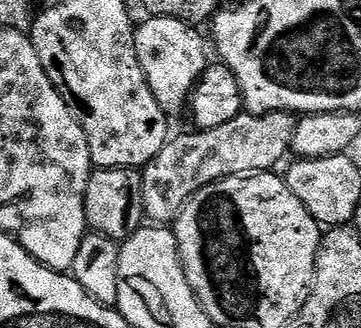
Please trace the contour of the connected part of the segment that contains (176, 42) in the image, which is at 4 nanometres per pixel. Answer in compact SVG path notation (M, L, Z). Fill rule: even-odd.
M168 16L148 17L145 20L136 28L138 61L142 61L142 69L158 105L169 116L175 117L183 107L185 110L189 106L192 90L210 65L210 47L196 32L199 30L186 20Z

